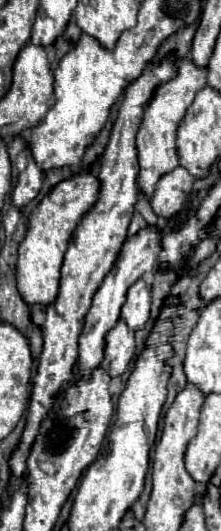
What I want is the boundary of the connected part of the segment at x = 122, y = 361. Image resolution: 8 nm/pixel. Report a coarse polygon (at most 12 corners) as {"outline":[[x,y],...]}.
{"outline":[[120,319],[106,335],[102,367],[122,375],[134,357],[134,331]]}

